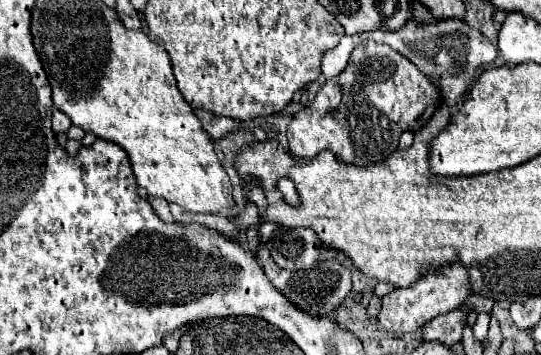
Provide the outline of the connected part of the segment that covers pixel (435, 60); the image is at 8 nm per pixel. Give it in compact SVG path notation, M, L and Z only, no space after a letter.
M411 19L405 23L405 27L397 31L363 33L361 41L363 39L385 43L403 57L407 57L413 65L417 65L419 71L437 85L441 93L441 103L447 107L453 107L467 93L467 87L473 83L477 69L493 63L497 57L497 47L483 33L469 27L461 19L445 19L443 23L439 21L435 25L427 25Z

